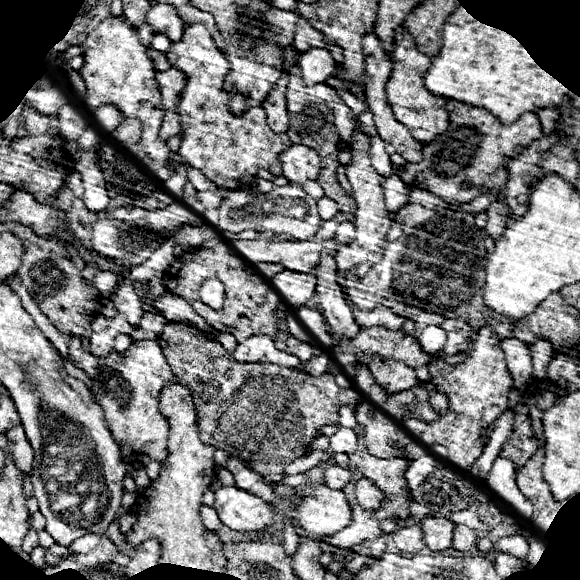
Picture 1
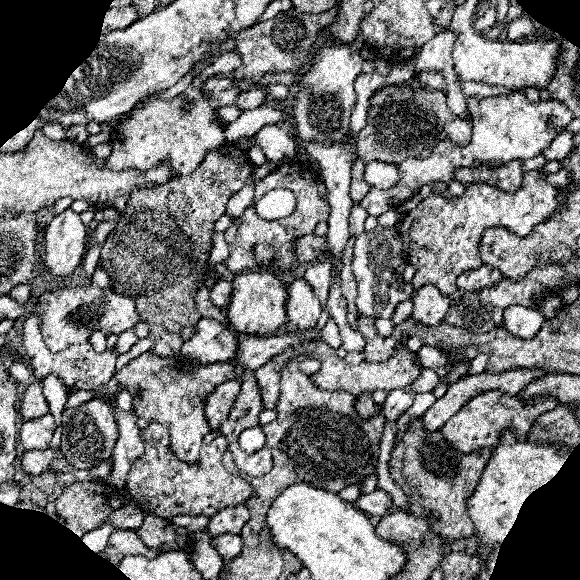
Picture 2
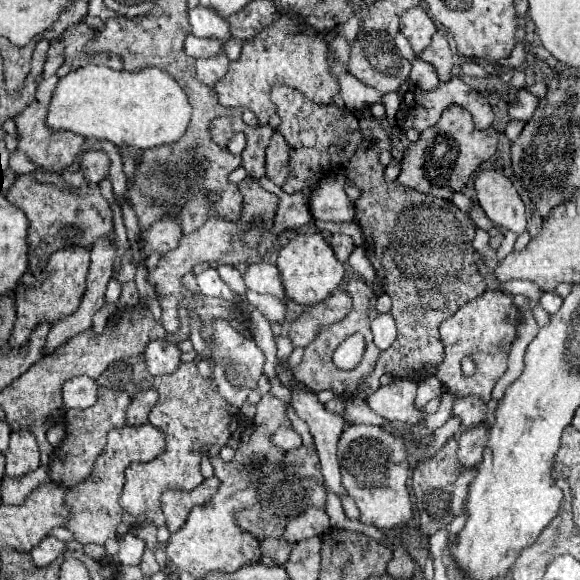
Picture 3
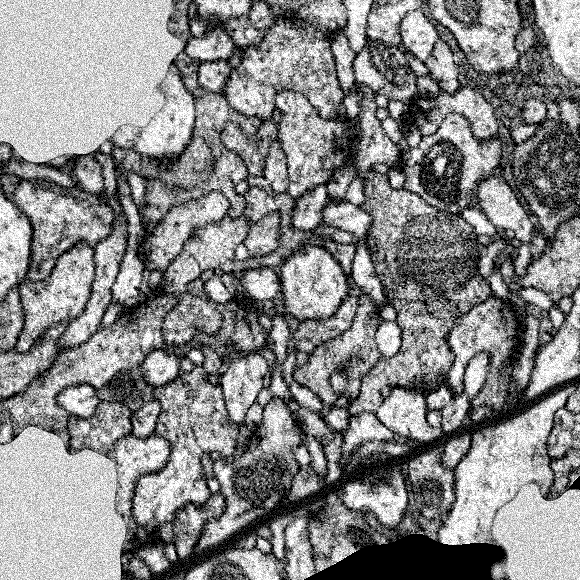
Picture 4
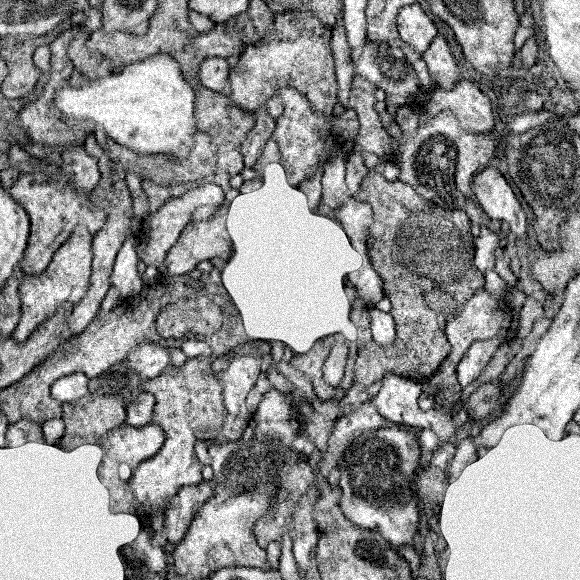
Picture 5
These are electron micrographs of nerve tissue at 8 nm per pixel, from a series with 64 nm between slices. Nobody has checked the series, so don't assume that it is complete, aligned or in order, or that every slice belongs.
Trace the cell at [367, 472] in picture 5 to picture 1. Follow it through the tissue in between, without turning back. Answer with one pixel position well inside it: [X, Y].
[123, 237]

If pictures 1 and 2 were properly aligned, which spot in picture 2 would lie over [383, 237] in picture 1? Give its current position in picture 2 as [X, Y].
[352, 389]

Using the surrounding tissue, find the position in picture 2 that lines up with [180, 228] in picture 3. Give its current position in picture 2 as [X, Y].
[346, 403]

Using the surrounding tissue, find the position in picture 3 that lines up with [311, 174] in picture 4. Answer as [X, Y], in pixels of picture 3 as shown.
[307, 166]

